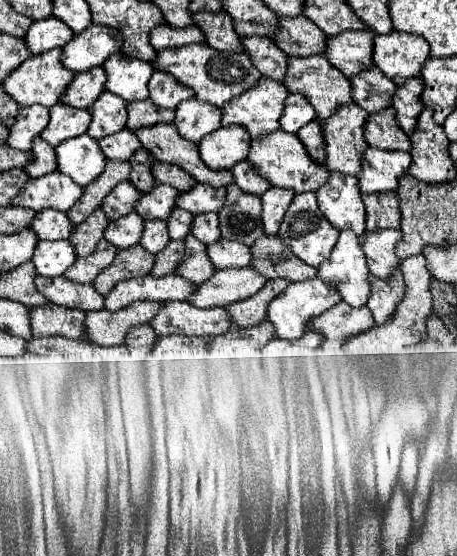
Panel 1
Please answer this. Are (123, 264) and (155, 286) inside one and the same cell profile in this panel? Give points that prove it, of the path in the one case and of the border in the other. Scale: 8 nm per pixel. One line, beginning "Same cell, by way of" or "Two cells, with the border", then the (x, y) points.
Two cells, with the border (104, 296), (110, 293), (110, 291), (120, 281), (123, 281), (124, 279), (144, 277), (144, 275), (150, 274)

